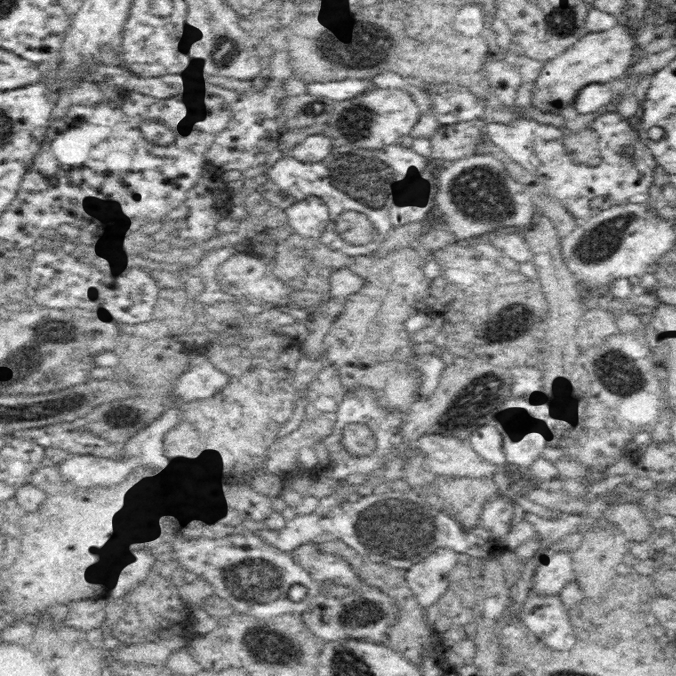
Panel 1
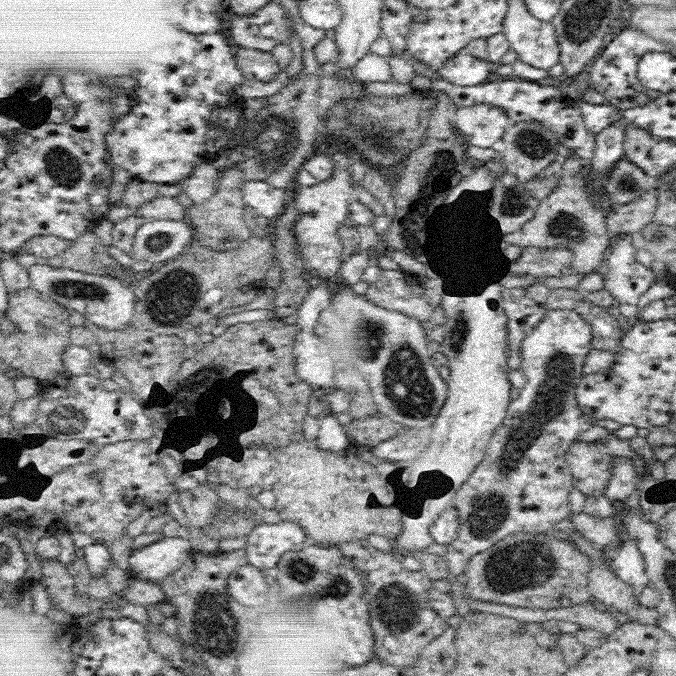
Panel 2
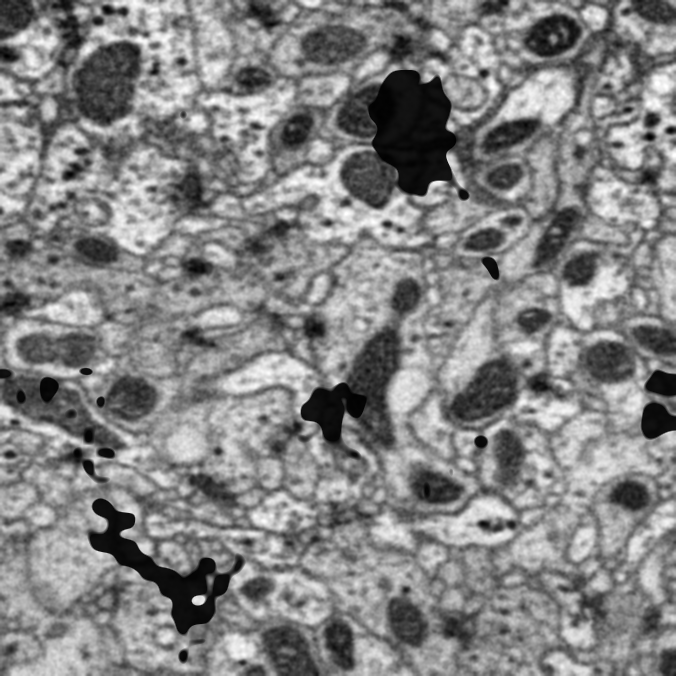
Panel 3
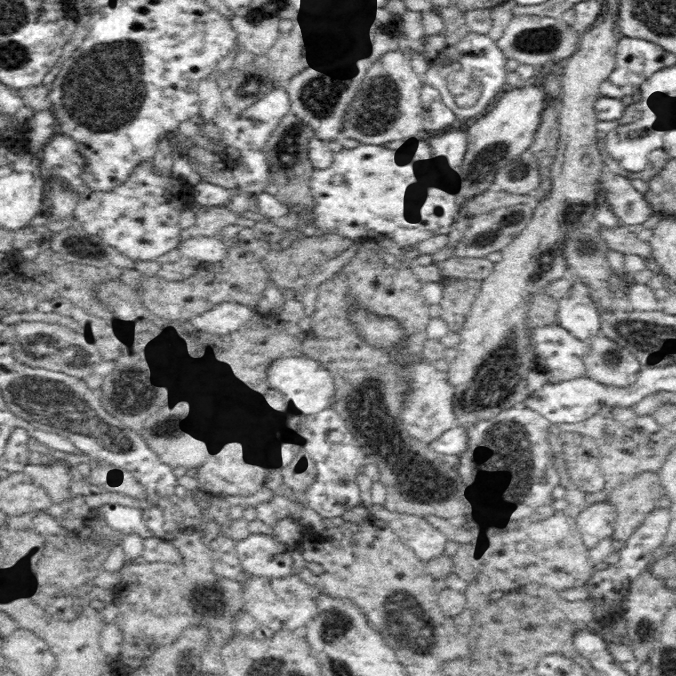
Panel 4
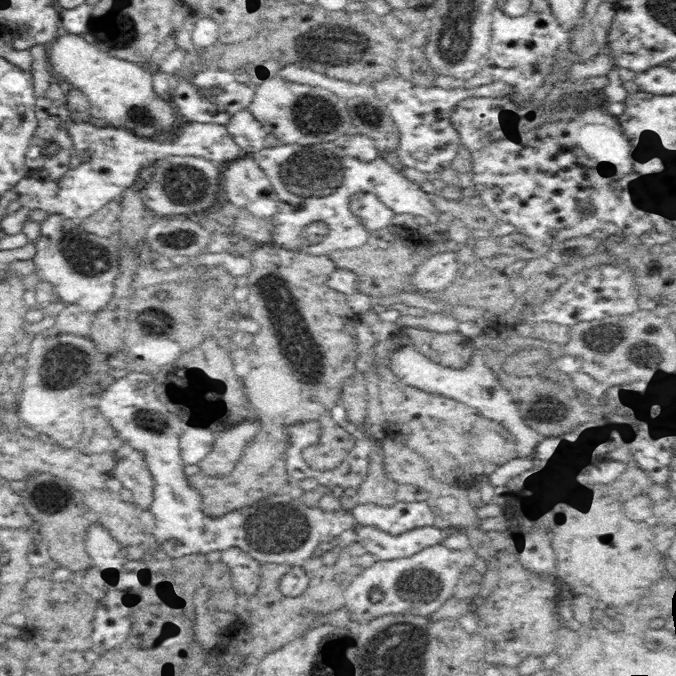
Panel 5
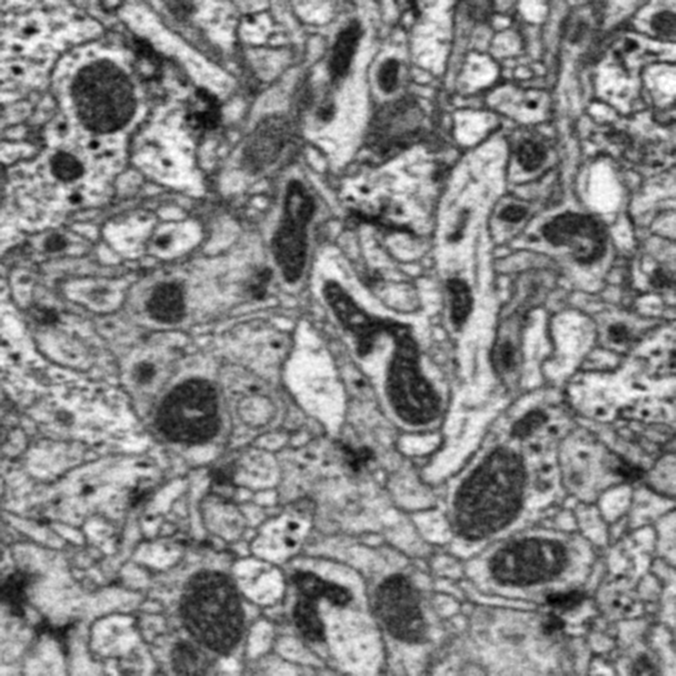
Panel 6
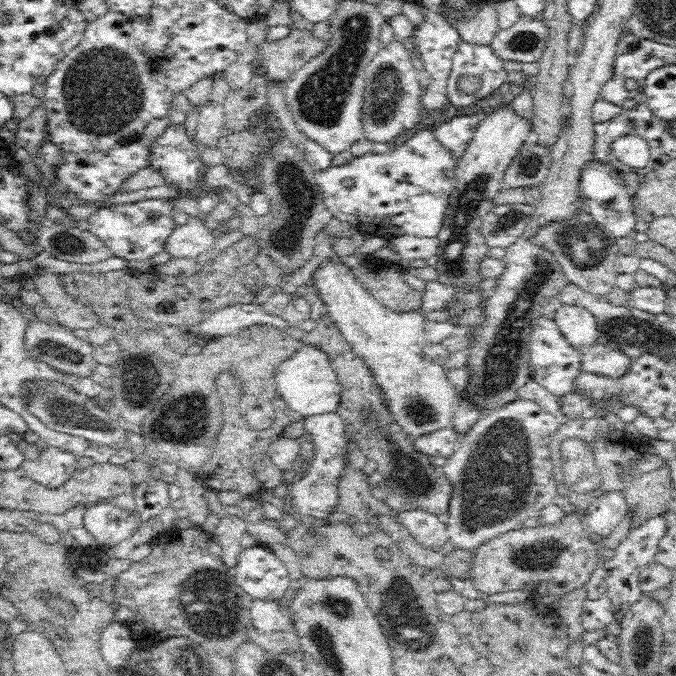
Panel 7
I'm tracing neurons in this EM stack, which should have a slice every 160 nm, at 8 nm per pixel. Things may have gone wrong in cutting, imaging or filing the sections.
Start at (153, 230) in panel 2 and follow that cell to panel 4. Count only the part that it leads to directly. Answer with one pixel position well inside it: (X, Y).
(203, 249)

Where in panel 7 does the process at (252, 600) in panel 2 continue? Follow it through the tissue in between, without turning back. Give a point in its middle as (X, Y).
(259, 572)

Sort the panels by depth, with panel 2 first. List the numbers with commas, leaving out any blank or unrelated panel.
2, 6, 7, 4, 3, 5, 1

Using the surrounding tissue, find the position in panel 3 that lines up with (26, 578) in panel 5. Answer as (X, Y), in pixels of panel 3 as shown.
(649, 578)

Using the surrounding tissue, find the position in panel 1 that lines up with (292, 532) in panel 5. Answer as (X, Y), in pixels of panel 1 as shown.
(383, 532)

